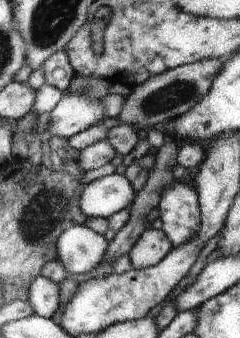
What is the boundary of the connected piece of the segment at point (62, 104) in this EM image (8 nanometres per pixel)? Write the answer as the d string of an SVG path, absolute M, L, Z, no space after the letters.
M86 92L70 93L58 100L50 112L49 130L53 136L70 139L86 131L104 117L102 100Z

